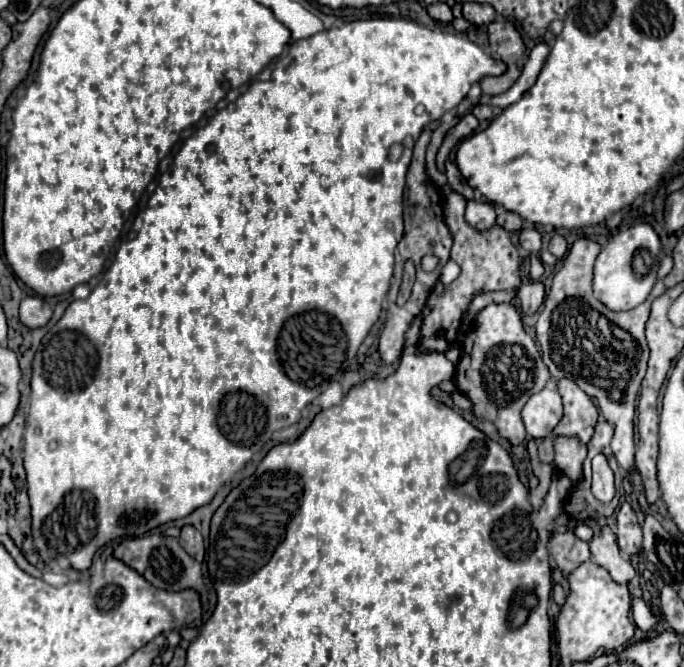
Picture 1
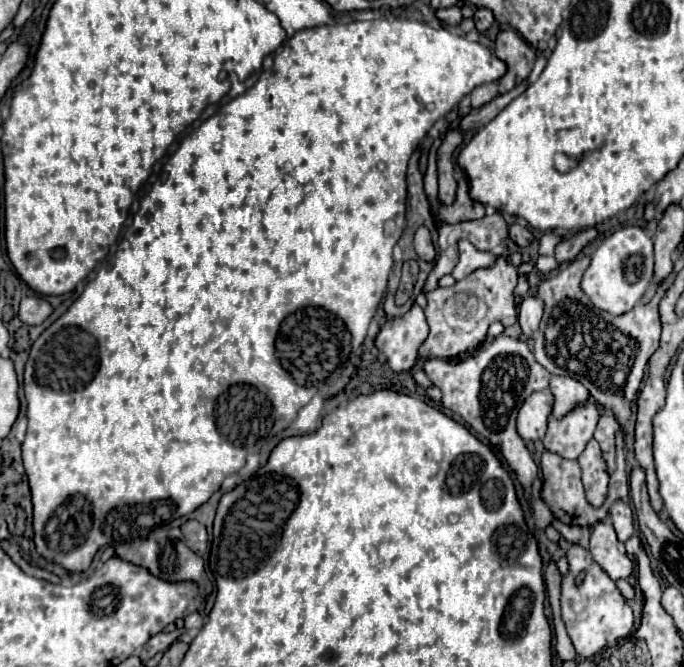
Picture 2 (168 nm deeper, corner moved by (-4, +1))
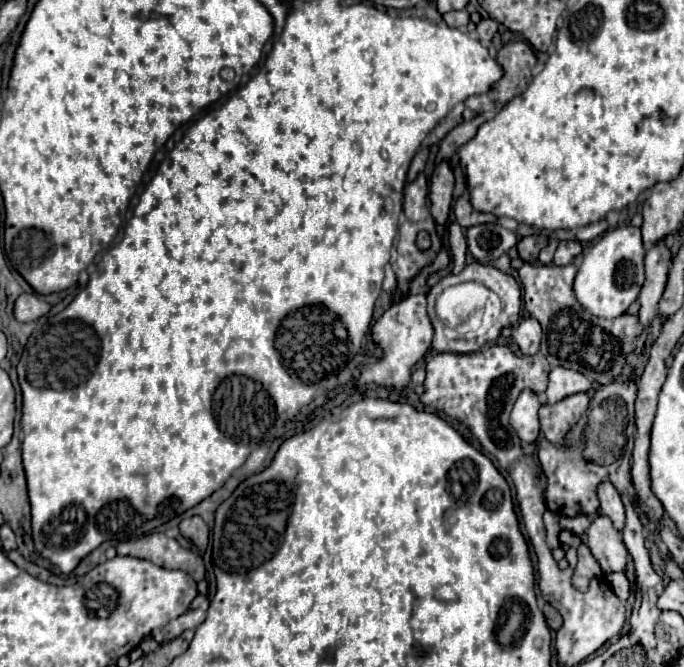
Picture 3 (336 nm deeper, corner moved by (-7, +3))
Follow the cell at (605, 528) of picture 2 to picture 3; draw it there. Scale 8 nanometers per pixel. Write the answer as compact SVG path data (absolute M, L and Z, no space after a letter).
M596 515L586 531L588 547L602 567L602 575L624 571L628 551L622 541L622 533L614 529L612 521L604 515Z

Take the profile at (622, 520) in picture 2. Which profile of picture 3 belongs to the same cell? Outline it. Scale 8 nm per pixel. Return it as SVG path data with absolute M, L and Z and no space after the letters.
M602 481L598 485L598 501L600 501L600 513L606 515L606 517L610 517L612 523L614 523L614 527L618 531L622 531L624 529L624 519L626 519L624 505L620 501L618 491L614 489L614 485L610 481Z

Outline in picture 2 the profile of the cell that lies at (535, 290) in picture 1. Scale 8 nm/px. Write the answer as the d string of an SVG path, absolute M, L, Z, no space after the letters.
M527 295L523 299L523 303L519 305L519 325L527 337L531 337L537 331L543 309L545 309L545 303L541 303L541 297L537 297L537 295L535 297Z

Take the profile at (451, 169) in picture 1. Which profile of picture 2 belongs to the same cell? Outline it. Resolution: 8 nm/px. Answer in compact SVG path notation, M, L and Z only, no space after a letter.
M465 177L459 179L455 203L449 205L449 207L443 205L439 209L439 221L441 223L461 223L461 221L469 221L469 219L479 219L483 215L485 215L483 205L477 205L469 197L469 189L467 189L467 179Z

